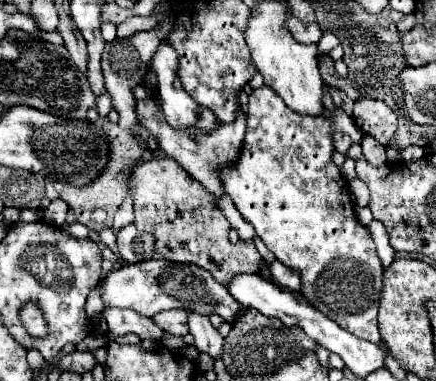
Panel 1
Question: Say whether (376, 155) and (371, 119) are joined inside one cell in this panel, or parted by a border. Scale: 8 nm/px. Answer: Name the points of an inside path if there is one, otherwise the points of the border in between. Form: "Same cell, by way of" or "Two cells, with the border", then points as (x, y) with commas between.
Two cells, with the border (364, 134), (368, 134), (372, 137), (375, 137), (377, 142), (380, 142), (383, 146), (386, 147)

